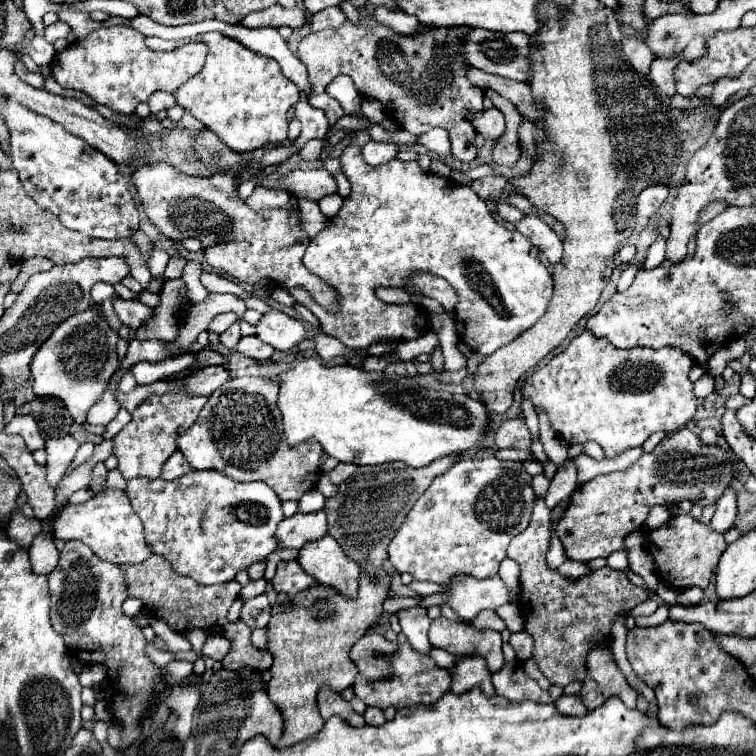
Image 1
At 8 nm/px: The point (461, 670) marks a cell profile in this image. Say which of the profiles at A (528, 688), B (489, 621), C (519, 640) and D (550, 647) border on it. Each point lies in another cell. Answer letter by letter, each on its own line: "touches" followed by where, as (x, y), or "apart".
A: touches (493, 684)
B: apart
C: apart
D: apart

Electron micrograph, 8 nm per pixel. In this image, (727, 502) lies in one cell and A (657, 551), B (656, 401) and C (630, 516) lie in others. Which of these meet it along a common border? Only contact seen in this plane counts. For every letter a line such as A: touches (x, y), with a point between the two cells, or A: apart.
A: touches (714, 530)
B: apart
C: touches (724, 492)

